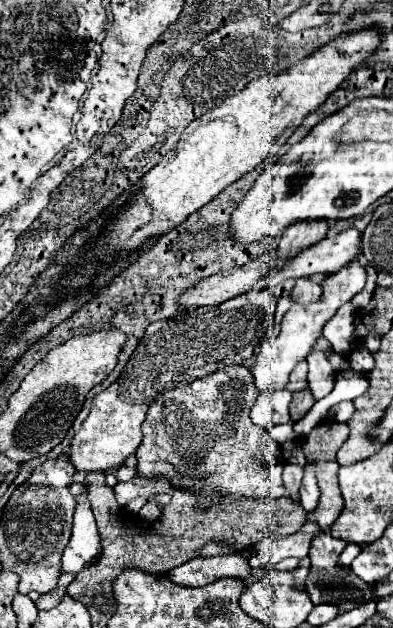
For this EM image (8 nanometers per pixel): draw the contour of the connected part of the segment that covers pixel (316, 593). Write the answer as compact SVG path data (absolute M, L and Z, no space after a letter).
M319 533L311 545L311 571L307 575L307 595L311 597L313 605L321 605L323 601L331 601L331 605L339 605L343 611L351 611L357 603L367 603L373 597L375 583L365 583L357 579L353 573L343 573L339 569L339 553L345 547L345 541L333 539L331 533Z

